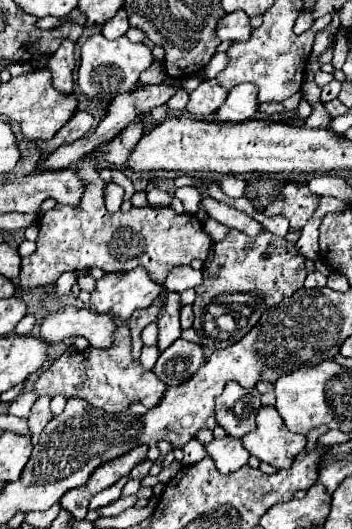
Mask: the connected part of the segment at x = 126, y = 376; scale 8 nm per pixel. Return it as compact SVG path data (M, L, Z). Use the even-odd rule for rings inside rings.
M119 325L113 335L113 343L107 349L87 347L85 351L63 351L61 357L53 361L53 365L43 371L33 391L37 391L39 397L49 395L63 395L67 399L83 399L89 405L103 409L107 413L121 413L129 409L131 403L143 403L147 409L157 405L157 399L161 399L161 391L165 391L165 383L161 383L153 371L145 371L139 361L133 361L131 355L131 339L127 325Z

